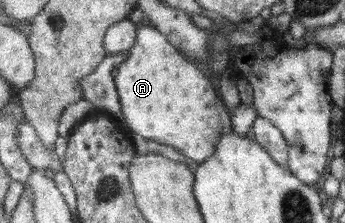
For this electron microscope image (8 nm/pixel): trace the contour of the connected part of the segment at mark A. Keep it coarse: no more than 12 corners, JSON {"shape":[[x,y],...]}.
{"shape":[[139,24],[117,74],[134,134],[197,166],[230,112],[204,70]]}

